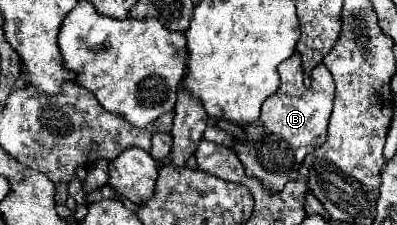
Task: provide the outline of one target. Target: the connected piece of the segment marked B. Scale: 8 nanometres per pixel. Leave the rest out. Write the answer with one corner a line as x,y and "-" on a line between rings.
299,53
291,55
287,61
279,65
281,87
273,93
271,99
263,101
261,115
257,121
259,131
245,131
245,141
235,139
233,151
243,163
245,175
255,177
263,183
263,187
271,193
279,193
287,181
297,179
299,167
305,155
313,153
323,145
327,137
327,123
333,109
333,77
325,69
325,65
317,65
311,71
311,85
303,85
303,69

